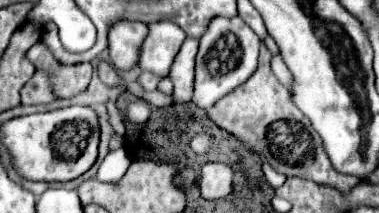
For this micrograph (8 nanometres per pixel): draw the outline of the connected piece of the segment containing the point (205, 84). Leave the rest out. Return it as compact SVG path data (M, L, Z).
M214 17L200 37L200 51L196 57L196 81L192 103L198 107L212 107L218 99L242 85L258 65L260 37L240 17Z

